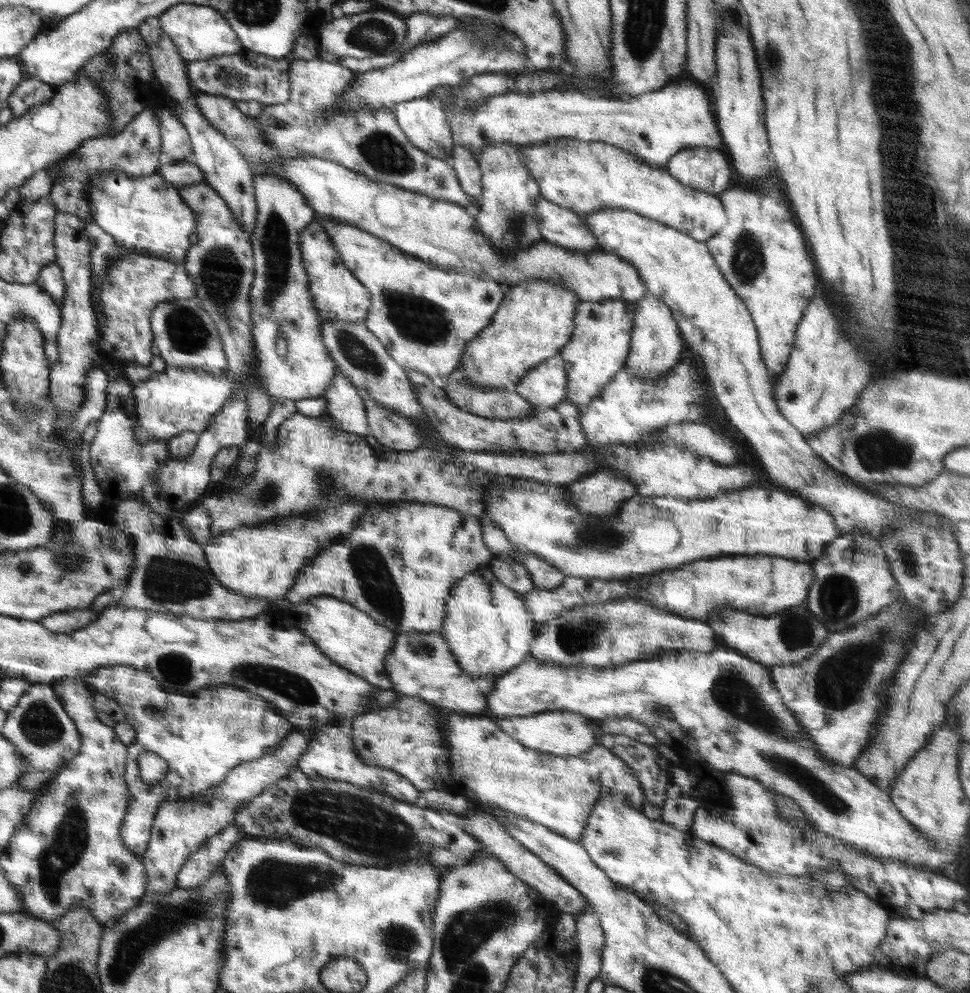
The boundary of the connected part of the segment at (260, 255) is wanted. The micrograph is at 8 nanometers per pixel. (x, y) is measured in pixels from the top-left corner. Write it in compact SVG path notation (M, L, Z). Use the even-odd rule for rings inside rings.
M255 175L253 187L257 204L256 224L251 236L255 275L249 290L249 305L252 319L251 333L255 338L254 371L258 372L252 372L252 375L260 377L262 389L270 397L272 406L280 401L324 397L338 369L322 342L321 318L309 291L309 278L304 270L299 245L300 233L316 220L317 216L304 195L289 180L281 176Z

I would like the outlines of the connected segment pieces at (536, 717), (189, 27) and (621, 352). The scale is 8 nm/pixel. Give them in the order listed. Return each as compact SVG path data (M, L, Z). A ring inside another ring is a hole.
M544 711L525 717L508 716L498 720L497 724L522 745L539 750L541 753L550 753L561 757L580 756L597 744L595 720L582 713L572 711Z
M176 3L158 16L161 29L170 37L179 55L187 62L231 55L243 52L243 46L238 40L235 29L224 20L220 12L210 6L201 6L190 3Z
M604 299L598 302L581 301L578 305L572 336L560 352L568 375L568 394L565 400L575 402L583 410L594 397L625 367L630 354L631 330L634 326L637 301Z

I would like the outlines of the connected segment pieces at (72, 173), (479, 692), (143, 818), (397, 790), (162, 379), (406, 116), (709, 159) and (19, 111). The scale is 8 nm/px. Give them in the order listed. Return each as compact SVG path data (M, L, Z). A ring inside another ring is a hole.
M153 113L137 115L127 128L117 136L89 138L63 164L57 167L57 181L49 192L49 198L55 203L56 212L74 214L84 221L91 220L91 210L87 203L87 182L106 171L125 172L129 179L143 177L158 172L164 157L161 153L161 128L159 118Z
M398 633L394 646L384 661L385 676L391 682L391 689L406 696L420 697L421 700L450 710L468 712L473 716L483 716L487 698L492 692L498 674L484 678L474 678L463 672L448 648L445 638L434 633Z
M112 665L112 666L102 666L93 670L88 676L84 676L83 680L86 681L94 692L98 694L103 694L108 698L115 699L120 706L123 707L125 714L125 720L127 723L132 726L135 730L135 739L132 744L129 744L127 750L127 757L130 762L128 762L127 773L127 787L128 790L132 790L132 806L128 805L128 818L124 817L124 847L128 848L128 851L132 851L134 855L138 858L143 858L144 853L146 853L148 842L151 839L151 826L155 817L155 811L159 807L161 801L171 800L172 802L185 802L186 800L191 800L192 798L199 797L206 790L211 788L211 786L218 786L224 779L225 776L240 763L251 761L257 758L260 758L264 755L264 752L272 746L277 746L282 742L292 731L298 731L300 728L293 725L289 720L286 720L282 715L277 712L275 708L267 700L244 690L243 688L236 688L235 686L209 686L208 688L203 688L196 693L191 693L188 695L182 693L172 693L166 690L160 682L158 682L148 671L138 670L134 666L128 665ZM144 751L150 751L151 753L157 754L160 758L163 758L166 761L168 772L161 777L161 781L156 781L154 786L147 786L147 783L143 781L142 775L139 774L139 763L138 758Z
M324 725L314 727L311 740L309 740L307 749L299 758L297 767L308 778L332 778L334 780L342 780L350 782L352 785L359 786L374 793L391 796L400 802L415 804L420 796L420 791L403 776L397 772L380 768L373 764L367 764L365 760L361 760L355 751L353 739L350 735L342 732L339 725Z
M165 366L164 373L148 378L146 382L132 385L132 395L136 399L136 438L147 440L169 440L186 431L196 435L210 424L212 416L219 413L236 392L234 382L228 374L210 375L202 369L176 369Z
M428 97L401 102L392 112L408 140L426 154L450 162L451 130L445 112Z
M696 146L679 150L664 170L694 190L720 196L730 184L733 166L722 150Z
M26 76L7 98L11 115L20 117L37 104L46 104L57 91L56 85L45 83L42 79Z

